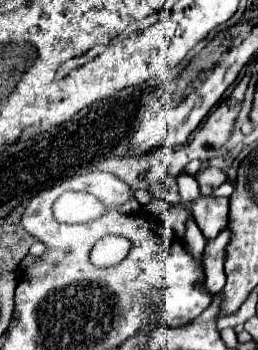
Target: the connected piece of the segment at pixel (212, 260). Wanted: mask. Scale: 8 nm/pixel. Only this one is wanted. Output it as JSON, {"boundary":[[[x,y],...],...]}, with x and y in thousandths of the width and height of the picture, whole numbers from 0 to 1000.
{"boundary":[[[884,646],[837,683],[798,694],[791,723],[791,774],[798,774],[798,820],[806,831],[853,831],[868,820],[868,700],[884,700]]]}

